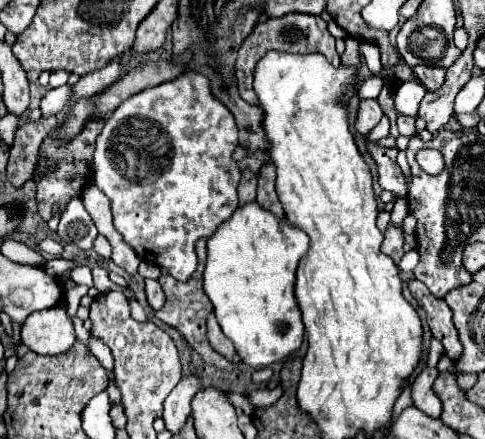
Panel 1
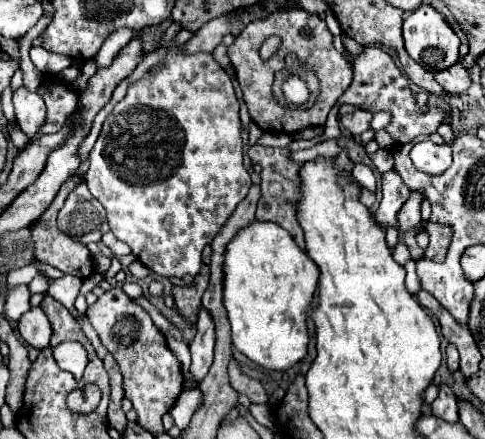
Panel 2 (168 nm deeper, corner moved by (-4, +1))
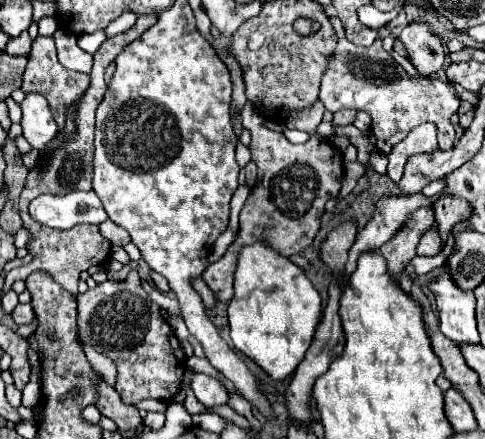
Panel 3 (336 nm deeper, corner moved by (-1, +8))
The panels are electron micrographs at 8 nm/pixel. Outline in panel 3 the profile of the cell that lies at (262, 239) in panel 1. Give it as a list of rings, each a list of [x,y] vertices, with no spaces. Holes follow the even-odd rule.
[[[251,244],[239,254],[235,270],[235,296],[229,302],[229,328],[233,344],[273,380],[295,372],[309,350],[321,320],[321,296],[303,270],[285,256],[275,256],[263,244]]]

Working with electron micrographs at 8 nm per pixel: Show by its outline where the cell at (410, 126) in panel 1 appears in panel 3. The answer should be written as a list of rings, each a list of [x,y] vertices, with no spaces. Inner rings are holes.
[[[331,18],[331,24],[337,34],[335,52],[329,56],[329,66],[321,78],[319,100],[327,110],[337,112],[343,108],[361,110],[371,116],[371,130],[377,138],[376,147],[383,154],[389,154],[395,144],[399,144],[411,128],[433,122],[437,126],[437,142],[441,150],[453,148],[455,130],[451,116],[457,114],[461,96],[455,90],[451,80],[439,78],[413,78],[407,74],[393,56],[383,48],[383,40],[377,38],[373,46],[355,46],[345,38],[345,30],[339,18]]]

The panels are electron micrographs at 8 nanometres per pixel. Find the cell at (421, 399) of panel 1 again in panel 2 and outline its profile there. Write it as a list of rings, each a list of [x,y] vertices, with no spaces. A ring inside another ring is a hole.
[[[446,383],[438,385],[438,397],[432,401],[430,405],[432,413],[448,423],[456,423],[458,421],[458,399],[452,393],[452,389]]]

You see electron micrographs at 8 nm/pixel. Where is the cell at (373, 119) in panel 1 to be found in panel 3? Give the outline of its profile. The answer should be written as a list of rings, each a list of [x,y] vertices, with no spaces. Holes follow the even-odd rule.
[[[339,110],[339,112],[333,114],[333,124],[335,126],[347,126],[355,120],[355,114],[357,112],[351,112],[351,110]]]

